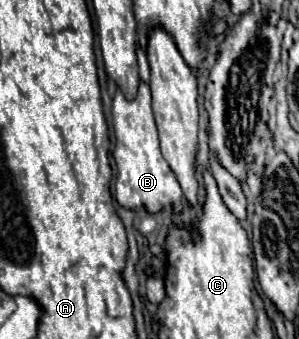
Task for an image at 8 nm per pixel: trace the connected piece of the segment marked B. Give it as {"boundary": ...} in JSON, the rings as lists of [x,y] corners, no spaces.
{"boundary":[[[140,80],[138,94],[134,100],[126,100],[124,94],[116,90],[112,100],[112,122],[114,122],[114,134],[116,134],[116,146],[112,156],[118,168],[116,200],[130,210],[144,206],[148,212],[160,212],[164,208],[182,212],[182,188],[176,176],[172,176],[168,162],[160,154],[158,132],[152,116],[150,92],[146,82]]]}

